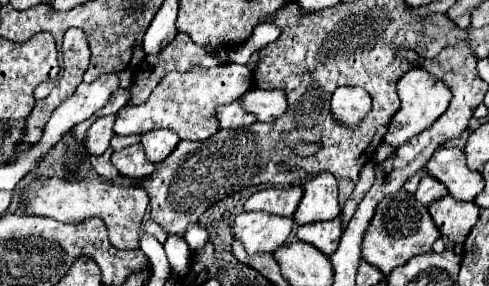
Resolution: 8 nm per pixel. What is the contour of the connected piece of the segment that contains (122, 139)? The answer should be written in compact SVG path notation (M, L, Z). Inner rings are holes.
M133 134L133 136L113 136L113 138L111 138L111 148L113 148L113 150L121 150L121 148L125 148L125 146L131 146L131 144L139 142L139 140L141 140L139 134Z

